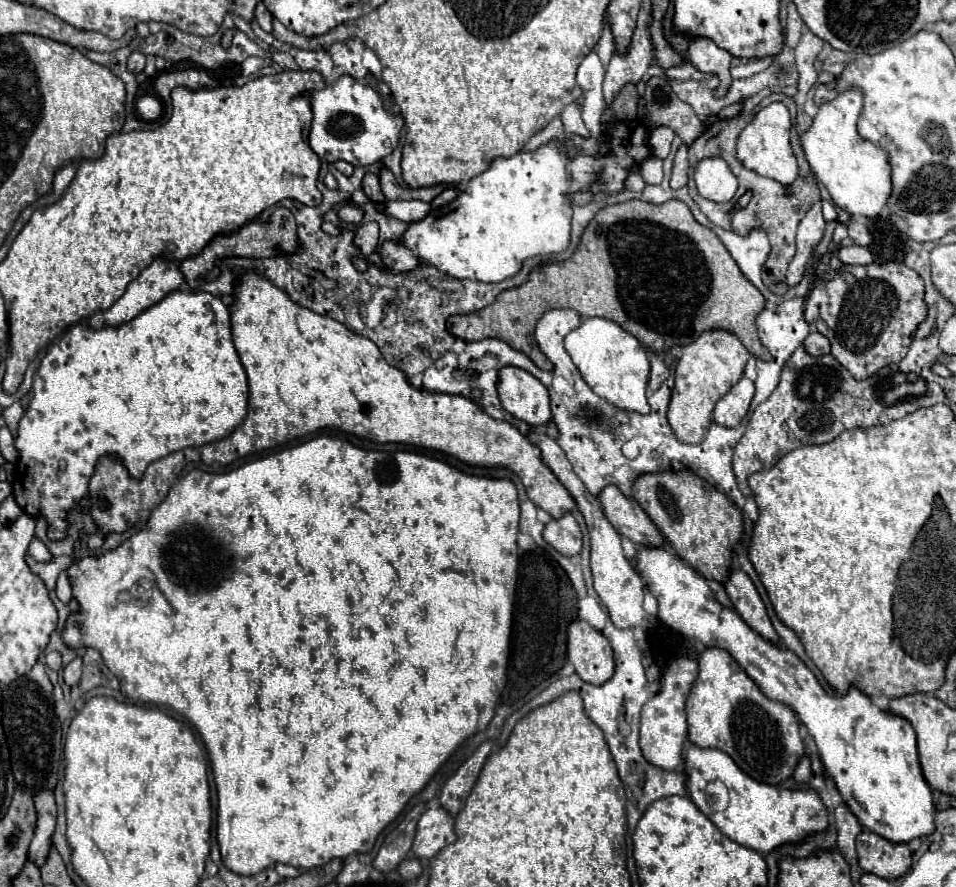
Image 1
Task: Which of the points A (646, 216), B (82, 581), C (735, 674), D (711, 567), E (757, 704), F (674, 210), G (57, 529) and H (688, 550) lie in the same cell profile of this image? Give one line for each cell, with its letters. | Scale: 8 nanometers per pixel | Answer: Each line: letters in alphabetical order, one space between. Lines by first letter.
A F
B
C E
D H
G

